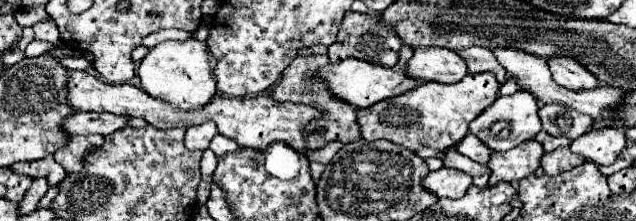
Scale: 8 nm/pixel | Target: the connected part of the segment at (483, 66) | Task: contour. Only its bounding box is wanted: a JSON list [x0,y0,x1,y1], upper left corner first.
[458,48,510,84]

